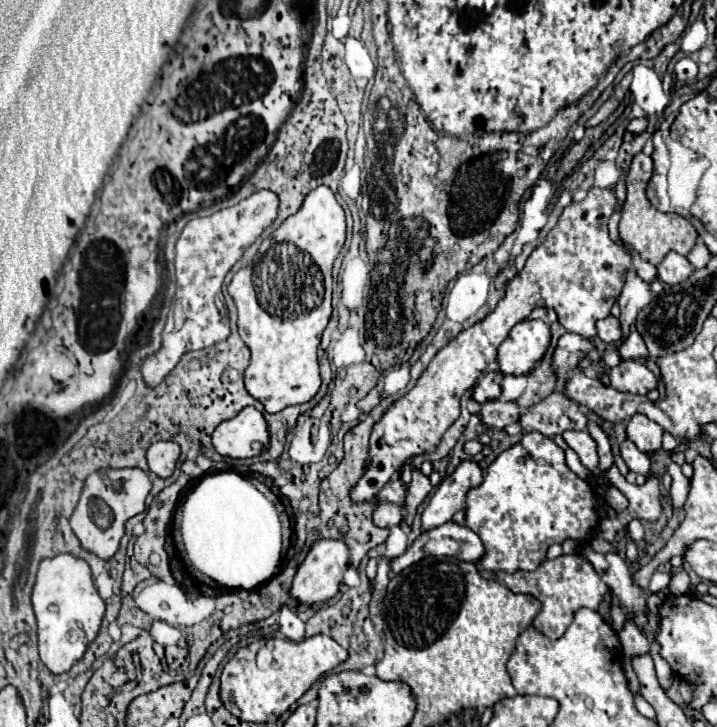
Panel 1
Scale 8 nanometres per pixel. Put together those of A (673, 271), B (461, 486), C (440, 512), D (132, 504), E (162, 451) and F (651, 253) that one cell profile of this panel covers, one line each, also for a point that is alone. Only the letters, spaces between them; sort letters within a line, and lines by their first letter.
A
B C
D
E
F

